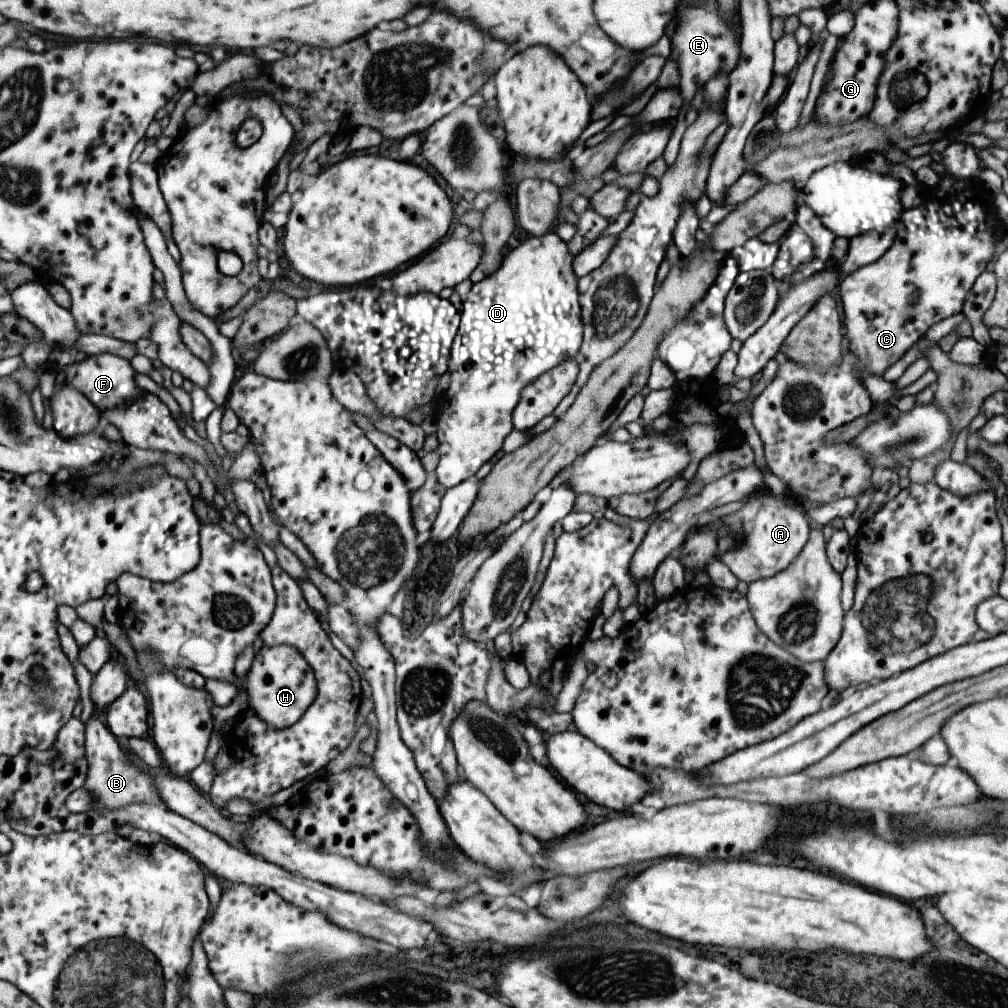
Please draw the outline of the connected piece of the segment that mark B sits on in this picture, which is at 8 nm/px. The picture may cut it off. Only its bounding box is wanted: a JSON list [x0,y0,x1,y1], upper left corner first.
[81,711,162,809]

